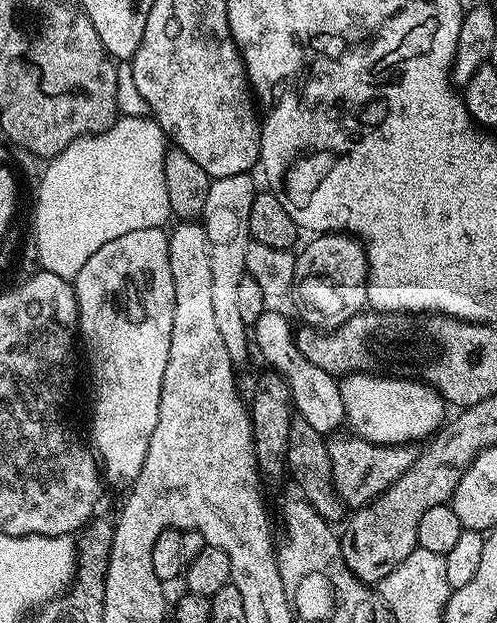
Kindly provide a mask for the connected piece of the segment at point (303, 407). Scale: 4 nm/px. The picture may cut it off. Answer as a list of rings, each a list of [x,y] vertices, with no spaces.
[[[267,309],[262,314],[260,321],[252,324],[252,343],[262,354],[265,366],[269,370],[277,371],[290,390],[290,396],[294,399],[294,409],[297,418],[308,421],[312,429],[323,433],[334,433],[343,426],[346,414],[344,413],[344,401],[340,397],[340,383],[335,376],[329,375],[324,369],[312,365],[304,353],[300,353],[296,338],[295,324],[290,324],[280,312]]]

